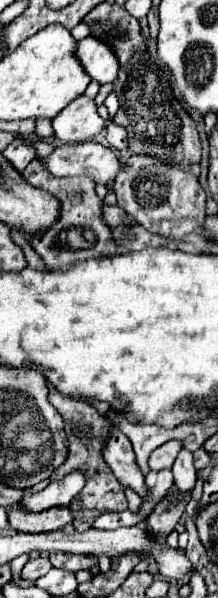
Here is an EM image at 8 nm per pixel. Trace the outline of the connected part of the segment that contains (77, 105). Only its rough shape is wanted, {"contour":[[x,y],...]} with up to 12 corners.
{"contour":[[77,96],[53,118],[63,144],[93,140],[105,128],[97,106]]}

